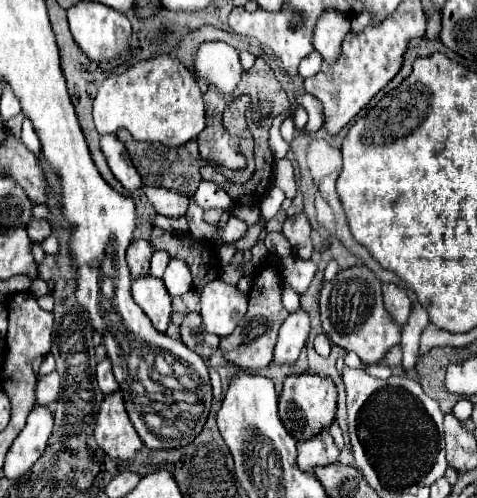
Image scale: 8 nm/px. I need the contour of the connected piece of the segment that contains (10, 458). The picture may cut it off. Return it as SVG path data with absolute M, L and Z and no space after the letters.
M36 405L30 411L24 431L20 431L20 435L14 439L14 443L6 455L4 469L2 469L2 475L6 479L22 477L38 461L38 457L44 453L46 441L52 433L52 421L54 419L52 419L52 413L48 407Z

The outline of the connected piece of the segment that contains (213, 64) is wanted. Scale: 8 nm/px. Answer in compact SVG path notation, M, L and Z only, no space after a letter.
M224 41L202 43L196 55L196 75L204 77L208 83L226 87L226 95L234 91L240 81L242 65L238 61L238 51Z

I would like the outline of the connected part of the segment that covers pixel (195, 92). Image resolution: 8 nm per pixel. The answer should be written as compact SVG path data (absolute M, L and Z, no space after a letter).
M156 55L146 61L138 61L120 75L108 77L94 99L94 123L100 135L116 133L118 129L128 129L134 139L148 143L162 143L168 147L180 147L190 139L196 139L198 133L206 127L206 107L202 101L200 85L192 71L188 71L172 55Z

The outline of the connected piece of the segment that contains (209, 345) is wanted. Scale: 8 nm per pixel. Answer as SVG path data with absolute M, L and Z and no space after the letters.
M188 313L184 323L180 325L180 333L182 333L182 341L196 351L198 355L202 355L204 359L210 359L210 355L218 349L218 335L210 335L204 327L202 327L202 317L200 313Z

